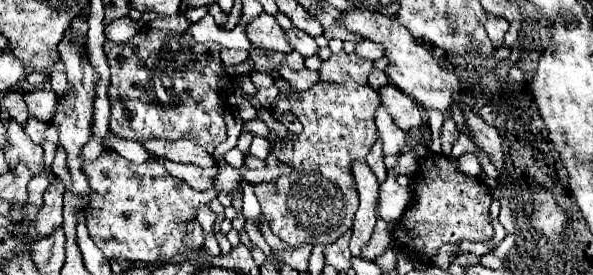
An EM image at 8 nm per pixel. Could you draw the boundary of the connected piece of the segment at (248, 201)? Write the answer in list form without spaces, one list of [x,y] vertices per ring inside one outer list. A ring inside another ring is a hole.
[[[241,182],[241,190],[243,190],[243,216],[251,218],[257,226],[259,226],[259,216],[261,216],[261,208],[257,202],[257,196],[253,194],[253,186]]]

